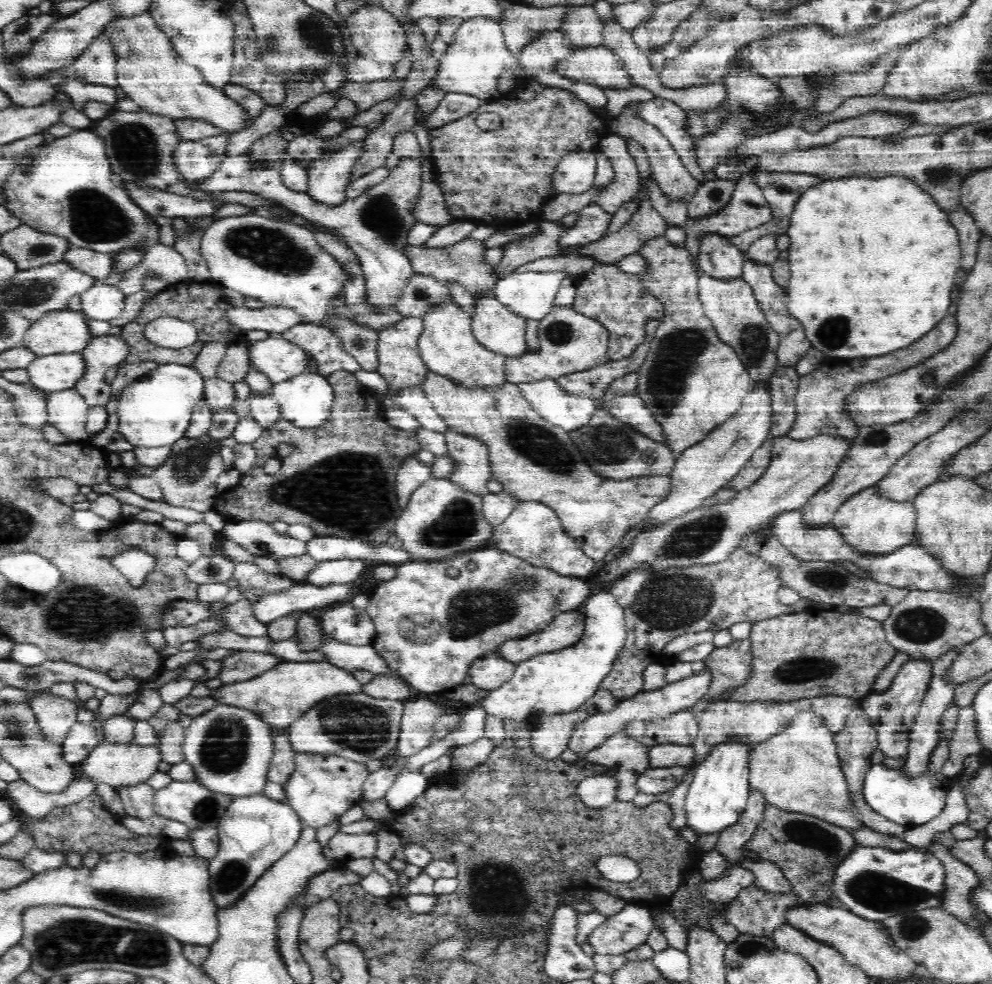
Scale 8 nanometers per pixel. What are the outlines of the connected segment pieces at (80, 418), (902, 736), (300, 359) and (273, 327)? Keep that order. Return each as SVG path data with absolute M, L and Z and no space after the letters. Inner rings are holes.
M76 389L63 390L57 393L45 392L46 408L50 424L70 438L72 442L86 442L86 417L90 405Z
M906 660L892 685L880 696L871 695L860 700L859 707L876 728L878 735L878 749L886 758L907 758L910 730L916 724L917 715L926 697L930 682L933 681L933 666L925 660Z
M284 338L253 342L248 354L250 366L254 365L273 383L290 380L312 368L312 359L304 348Z
M264 305L259 309L232 308L228 312L228 321L248 330L282 332L290 326L306 323L306 319L286 305Z

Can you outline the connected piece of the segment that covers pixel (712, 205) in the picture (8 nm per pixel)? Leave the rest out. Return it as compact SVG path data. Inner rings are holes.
M717 177L714 180L700 182L700 188L688 204L688 219L700 219L719 214L730 205L734 192L733 180Z

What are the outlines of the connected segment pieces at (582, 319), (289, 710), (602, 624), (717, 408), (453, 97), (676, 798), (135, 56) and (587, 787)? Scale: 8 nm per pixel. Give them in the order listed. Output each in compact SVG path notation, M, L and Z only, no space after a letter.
M552 306L552 310L539 320L539 350L527 352L521 357L508 357L505 360L505 370L509 382L518 384L534 382L535 379L553 378L582 372L584 369L607 363L609 342L607 330L598 321L590 319L570 306Z
M285 660L278 662L274 668L257 677L222 685L216 691L211 692L210 701L248 710L258 715L267 726L270 726L270 729L285 731L295 721L298 721L298 718L309 713L314 706L323 701L346 694L359 693L363 693L363 685L345 667L334 666L326 660L320 662Z
M595 590L582 604L584 620L582 638L568 648L539 654L517 663L510 681L489 692L480 706L487 715L504 720L529 721L537 716L577 710L600 690L603 678L611 671L619 650L625 645L625 612L609 590Z
M665 236L650 240L638 252L646 259L648 270L640 273L645 287L664 305L665 313L655 330L655 336L645 361L638 367L638 386L636 394L650 409L653 417L662 425L668 447L678 455L706 438L724 422L737 414L752 388L749 374L735 351L720 341L711 320L705 315L698 292L698 270L686 244L675 246Z
M448 92L426 120L428 133L442 125L464 118L479 110L483 102L476 96L462 92Z
M695 764L688 766L682 782L674 788L664 791L658 794L652 794L647 797L642 797L637 795L633 798L633 803L637 807L645 807L652 803L664 803L671 808L671 812L674 814L674 818L671 822L671 827L675 830L679 830L681 834L681 829L687 824L687 817L685 811L685 800L687 795L687 789L690 786L691 779L694 778Z
M149 12L138 15L119 15L107 23L102 32L111 42L115 54L117 86L125 96L140 105L141 109L171 119L210 121L212 125L228 131L228 135L246 129L247 112L224 94L223 89L210 86L198 68L189 65L174 50L173 42L161 31Z
M615 775L589 776L577 786L580 800L590 808L602 808L616 801L618 779Z

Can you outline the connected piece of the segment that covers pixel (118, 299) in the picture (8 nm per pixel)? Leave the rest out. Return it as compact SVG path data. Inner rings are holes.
M96 281L89 290L77 298L86 316L94 320L109 321L122 312L126 296L118 286L108 286Z

